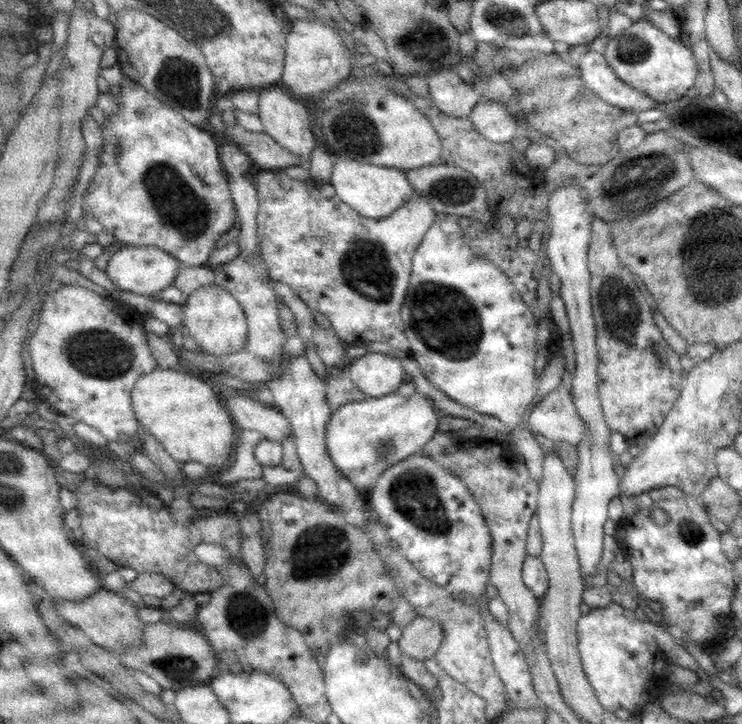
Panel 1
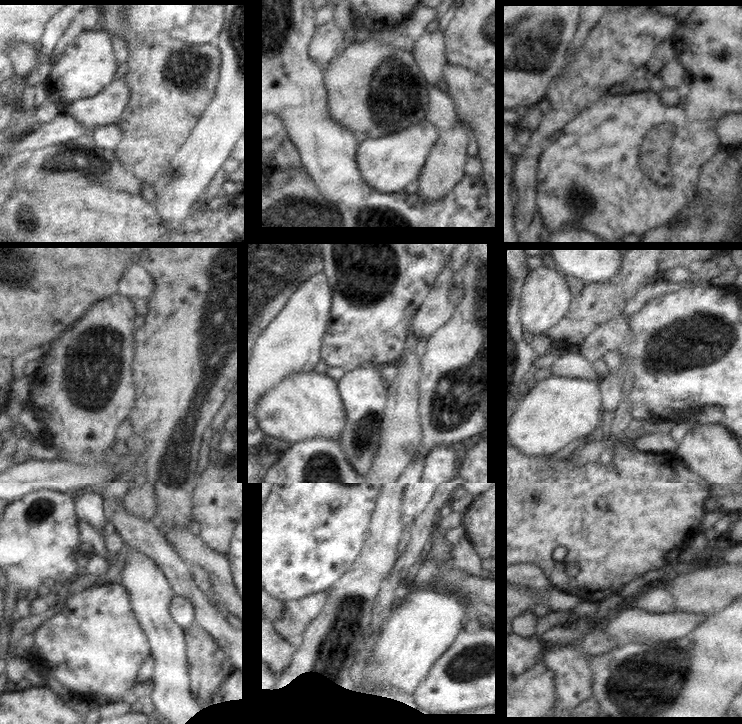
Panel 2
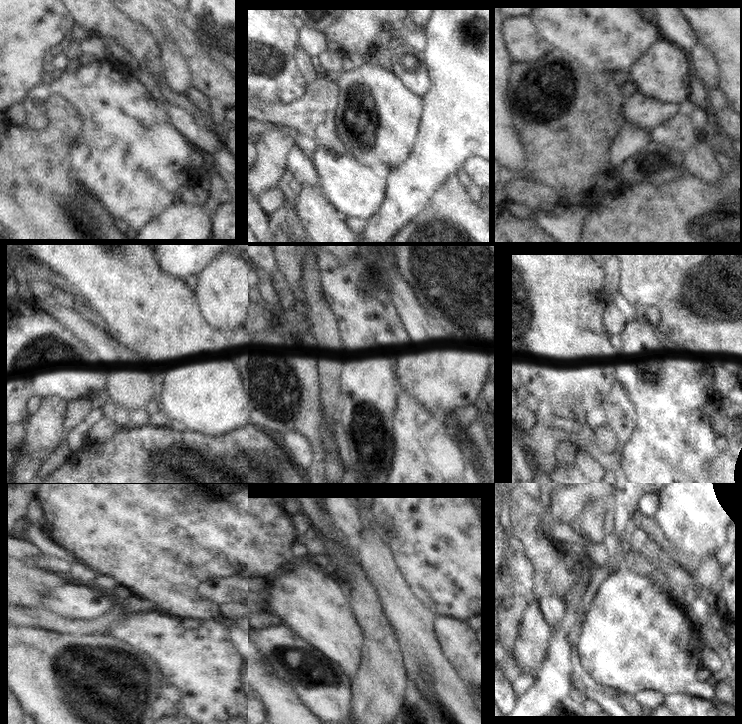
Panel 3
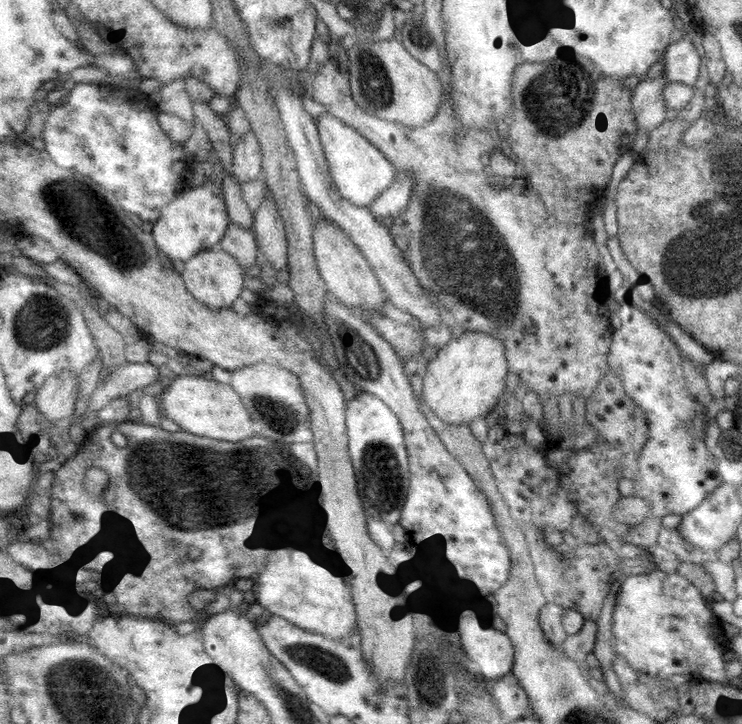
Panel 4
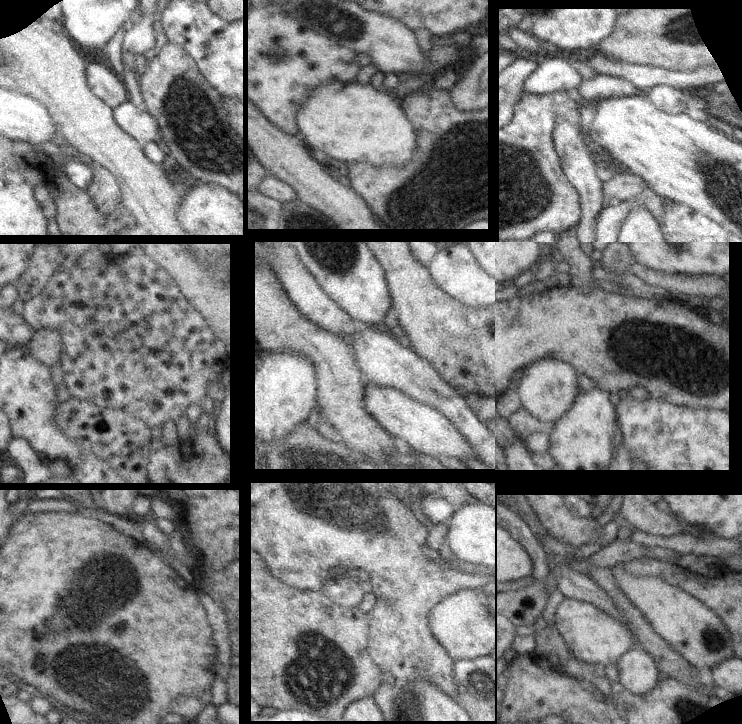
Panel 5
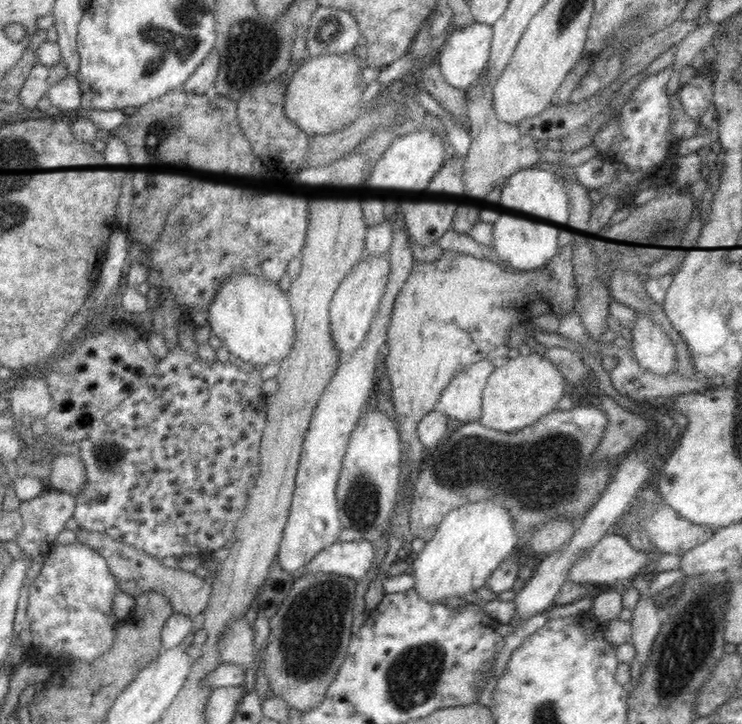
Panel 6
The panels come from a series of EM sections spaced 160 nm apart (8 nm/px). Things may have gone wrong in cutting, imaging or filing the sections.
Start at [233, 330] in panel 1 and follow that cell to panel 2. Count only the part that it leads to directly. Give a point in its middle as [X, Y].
[546, 298]

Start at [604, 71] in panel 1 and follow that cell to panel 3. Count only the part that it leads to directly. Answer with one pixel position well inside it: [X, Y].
[641, 112]

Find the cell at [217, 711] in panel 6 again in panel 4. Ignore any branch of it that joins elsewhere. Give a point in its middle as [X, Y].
[511, 697]

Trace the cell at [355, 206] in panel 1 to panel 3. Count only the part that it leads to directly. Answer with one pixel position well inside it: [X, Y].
[357, 191]

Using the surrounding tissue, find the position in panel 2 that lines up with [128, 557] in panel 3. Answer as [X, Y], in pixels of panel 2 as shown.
[628, 555]

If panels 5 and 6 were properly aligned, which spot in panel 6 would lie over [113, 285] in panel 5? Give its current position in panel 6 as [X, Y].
[177, 517]

